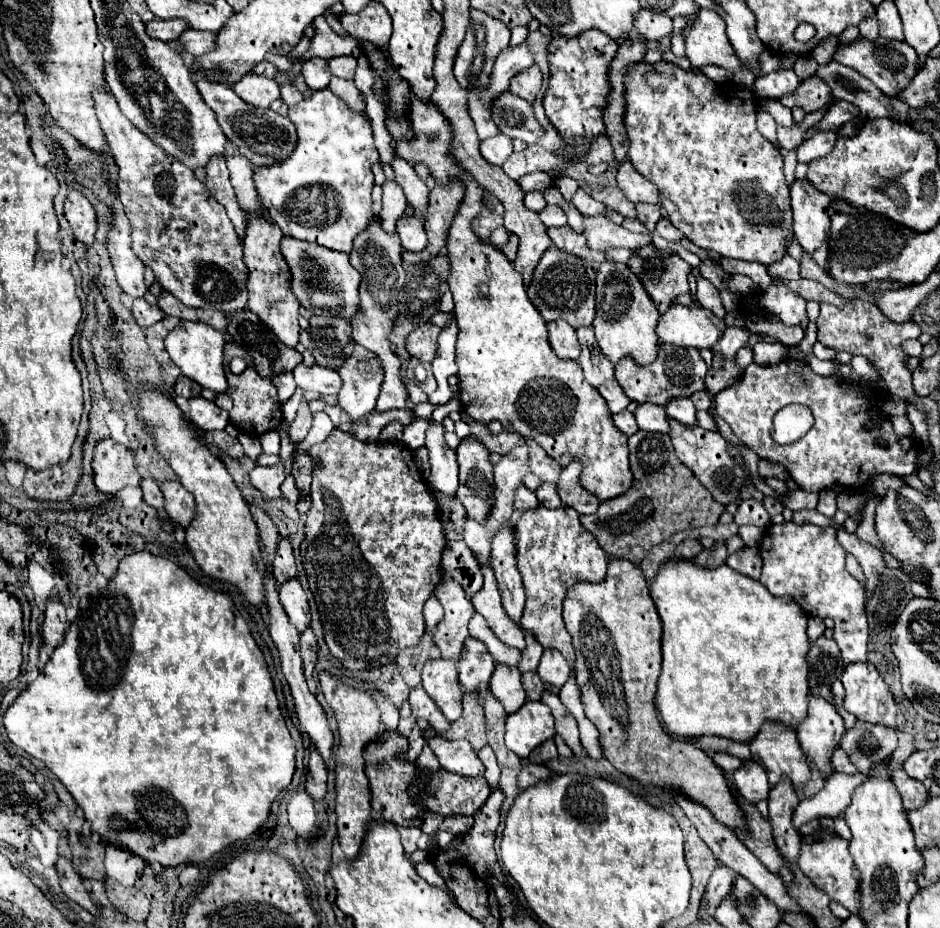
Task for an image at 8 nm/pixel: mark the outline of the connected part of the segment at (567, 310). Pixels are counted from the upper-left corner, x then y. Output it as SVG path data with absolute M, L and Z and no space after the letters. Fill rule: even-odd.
M550 246L532 274L528 298L534 304L534 308L540 310L546 322L560 318L566 320L572 328L590 326L594 320L594 276L596 270L592 268L592 264Z

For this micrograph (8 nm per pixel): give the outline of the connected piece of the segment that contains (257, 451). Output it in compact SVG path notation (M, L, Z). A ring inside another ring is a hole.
M238 434L238 440L244 448L244 454L252 460L252 462L258 462L260 454L262 454L262 446L260 446L260 440L256 436L248 436L248 434Z

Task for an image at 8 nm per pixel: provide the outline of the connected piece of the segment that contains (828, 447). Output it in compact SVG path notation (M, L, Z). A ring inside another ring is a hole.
M784 358L776 366L748 366L744 374L728 388L716 394L716 414L722 416L732 432L760 458L782 464L792 476L792 480L798 484L798 488L806 492L822 492L832 486L842 488L858 488L870 484L870 480L876 474L892 474L892 476L908 476L920 468L918 454L914 438L898 436L892 428L890 416L886 416L880 408L878 400L870 400L866 394L860 394L852 382L852 366L850 364L838 364L838 372L830 376L816 374L804 360L796 358ZM788 404L804 404L814 414L814 426L810 432L796 440L794 444L778 444L772 440L772 418L778 410L782 410Z

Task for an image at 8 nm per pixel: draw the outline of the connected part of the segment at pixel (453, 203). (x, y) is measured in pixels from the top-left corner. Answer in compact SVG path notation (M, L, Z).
M452 182L448 186L436 186L434 190L430 190L430 202L424 218L428 246L418 254L402 252L402 260L406 264L422 264L442 252L448 238L448 228L452 226L462 196L464 196L464 186L460 182Z

